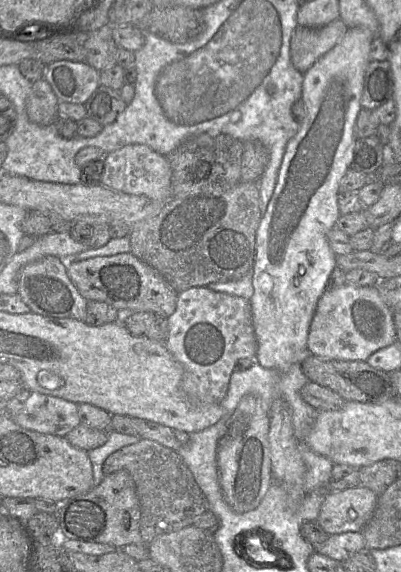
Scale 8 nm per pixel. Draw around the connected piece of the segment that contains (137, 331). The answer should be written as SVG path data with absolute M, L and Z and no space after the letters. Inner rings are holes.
M134 312L124 322L124 327L135 337L146 337L165 343L169 334L168 319L160 314Z

